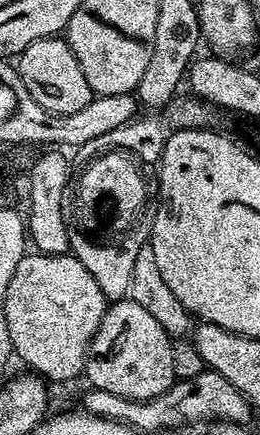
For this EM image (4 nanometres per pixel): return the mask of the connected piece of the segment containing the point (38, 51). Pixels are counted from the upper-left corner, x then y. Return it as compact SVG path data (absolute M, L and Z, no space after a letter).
M62 36L37 39L37 43L29 43L25 51L17 58L17 72L25 83L29 95L45 111L57 117L68 117L93 100L91 88L85 83L85 77Z

